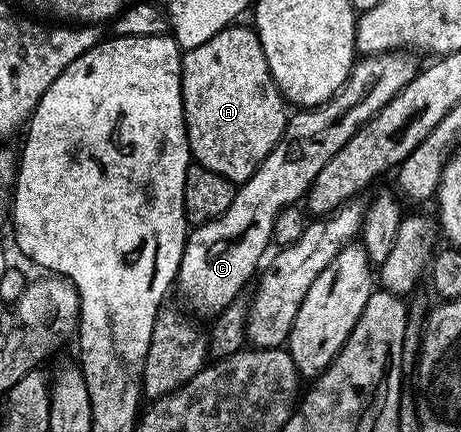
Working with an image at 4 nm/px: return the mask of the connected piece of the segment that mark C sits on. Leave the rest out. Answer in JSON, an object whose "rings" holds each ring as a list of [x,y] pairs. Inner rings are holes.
{"rings":[[[404,51],[366,55],[353,64],[349,80],[326,103],[298,110],[288,116],[280,141],[267,153],[250,179],[237,187],[231,205],[219,217],[194,226],[188,232],[177,270],[178,291],[201,315],[216,317],[227,305],[238,302],[247,279],[262,266],[265,250],[271,247],[273,222],[282,208],[304,200],[323,165],[351,141],[359,128],[399,89],[408,85],[419,70],[418,56]],[[301,199],[301,200],[297,200]],[[258,266],[258,267],[257,267]]]}

